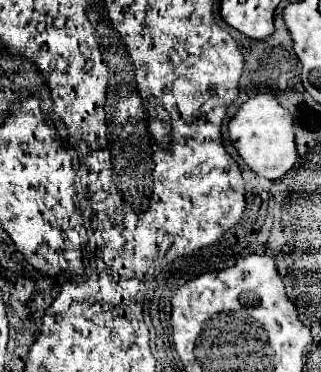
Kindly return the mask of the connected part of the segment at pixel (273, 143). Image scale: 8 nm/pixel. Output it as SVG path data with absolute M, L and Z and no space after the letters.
M259 93L245 101L237 115L229 123L229 137L243 161L259 175L271 181L283 179L285 173L297 161L297 145L295 145L295 131L293 131L293 117L291 111L281 107L273 93Z

